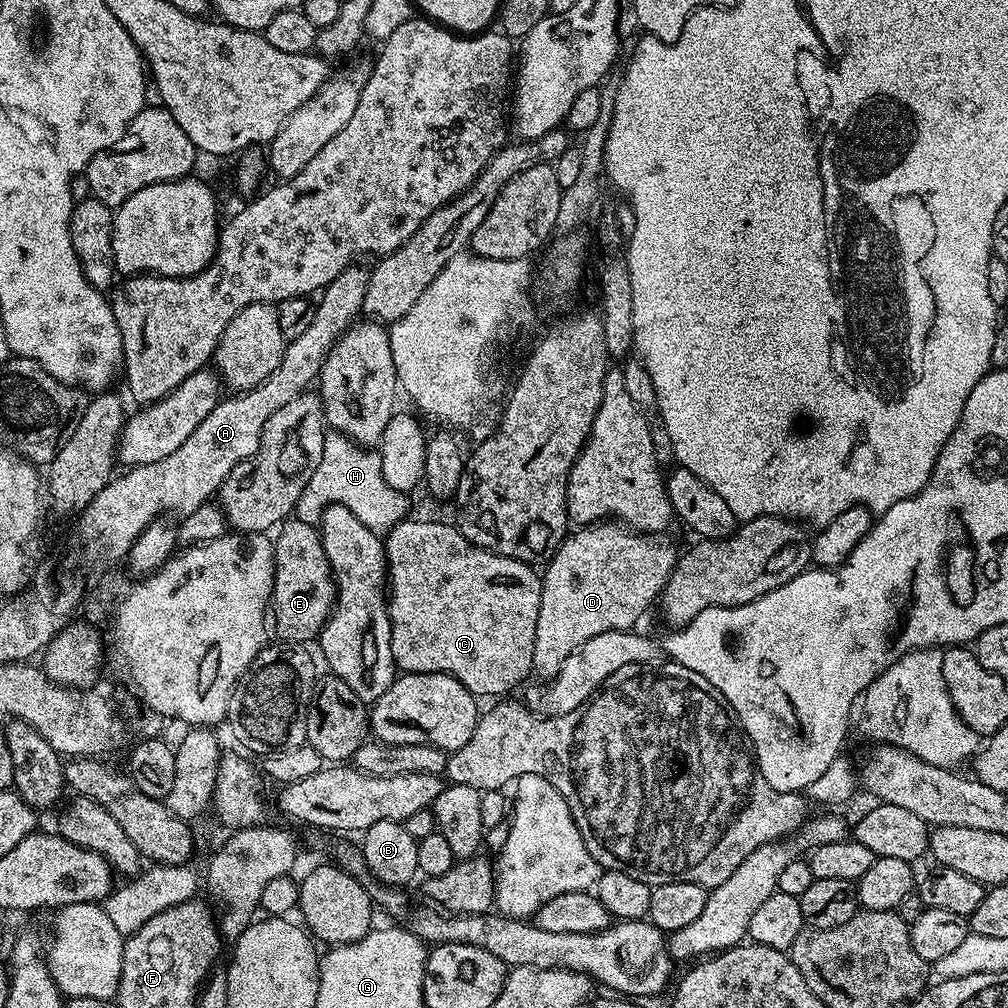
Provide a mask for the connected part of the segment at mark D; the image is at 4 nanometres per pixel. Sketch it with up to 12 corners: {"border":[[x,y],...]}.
{"border":[[619,522],[580,526],[542,572],[532,651],[554,677],[659,601],[678,551]]}

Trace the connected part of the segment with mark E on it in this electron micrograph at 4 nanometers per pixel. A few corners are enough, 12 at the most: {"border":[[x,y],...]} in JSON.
{"border":[[317,525],[275,533],[270,605],[292,646],[319,637],[336,604]]}

